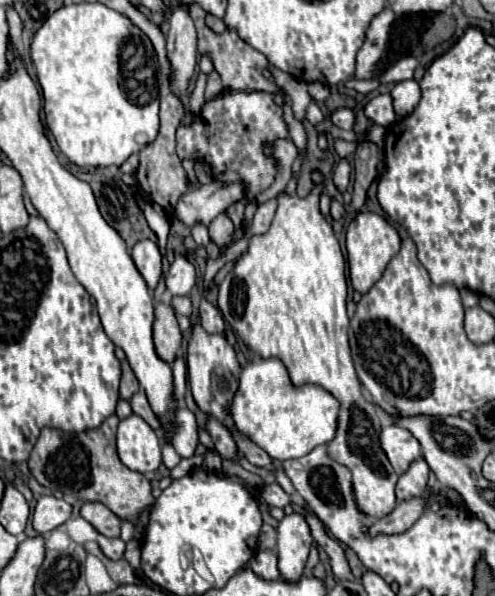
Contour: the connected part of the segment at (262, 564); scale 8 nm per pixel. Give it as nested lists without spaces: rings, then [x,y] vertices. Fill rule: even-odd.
[[[259,550],[253,556],[253,560],[249,560],[249,566],[253,568],[253,572],[257,572],[257,576],[261,576],[265,580],[281,578],[281,572],[277,566],[277,556],[271,550]]]

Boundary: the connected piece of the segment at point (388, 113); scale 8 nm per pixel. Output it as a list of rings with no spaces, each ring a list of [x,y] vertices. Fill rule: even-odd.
[[[379,94],[377,98],[373,98],[367,106],[365,106],[365,116],[369,120],[373,120],[375,124],[381,124],[381,126],[391,126],[395,124],[397,120],[401,120],[397,114],[395,114],[395,108],[393,108],[393,98],[389,94]]]

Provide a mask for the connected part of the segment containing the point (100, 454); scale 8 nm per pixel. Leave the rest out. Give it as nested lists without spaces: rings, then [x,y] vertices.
[[[109,416],[109,420],[105,420],[101,428],[79,434],[43,428],[29,458],[29,470],[33,478],[41,486],[59,492],[67,498],[77,498],[83,502],[103,502],[119,518],[137,520],[141,510],[153,504],[151,484],[143,474],[133,472],[121,464],[115,448],[117,424],[119,418]]]

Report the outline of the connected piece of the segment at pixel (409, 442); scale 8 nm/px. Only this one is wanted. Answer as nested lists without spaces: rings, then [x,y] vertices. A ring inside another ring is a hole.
[[[395,424],[383,426],[379,442],[397,474],[403,474],[407,466],[421,456],[421,446],[413,438],[413,434]]]

